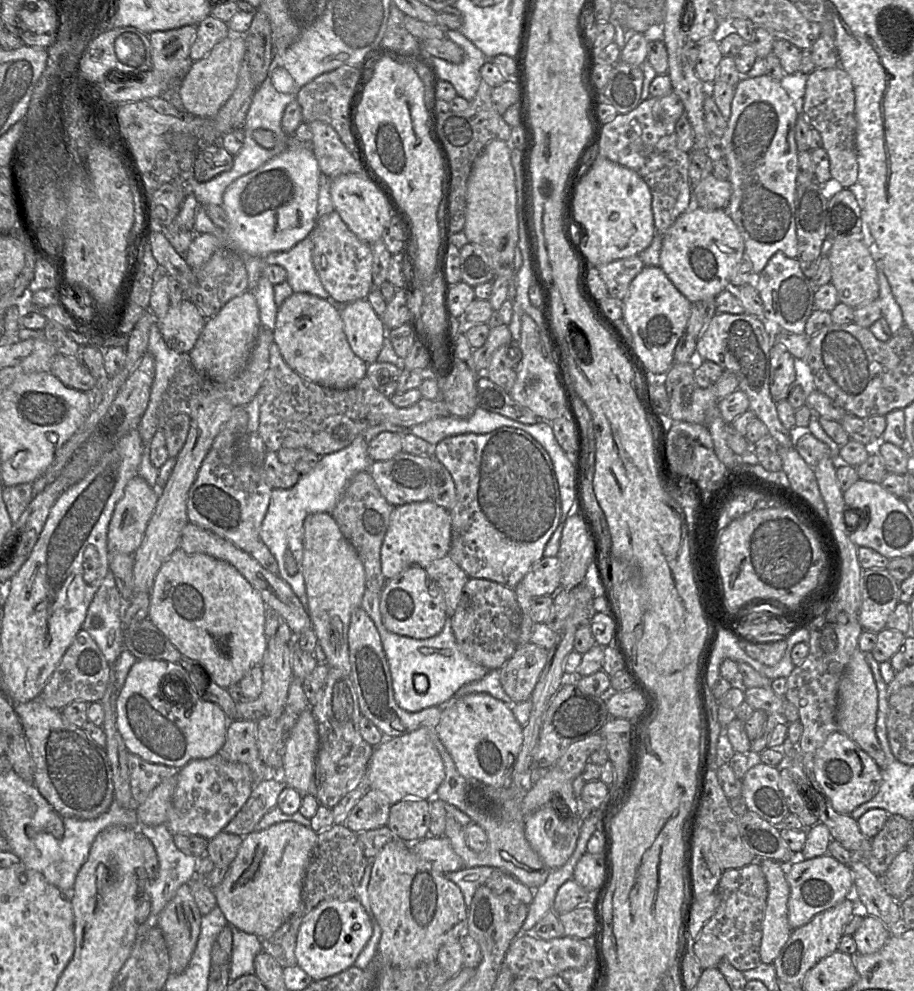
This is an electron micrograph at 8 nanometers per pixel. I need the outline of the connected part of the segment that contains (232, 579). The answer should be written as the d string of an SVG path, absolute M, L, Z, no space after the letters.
M178 548L155 578L149 618L180 653L201 665L217 685L228 689L240 683L255 666L262 665L268 647L266 609L261 594L233 565L202 553L187 554Z

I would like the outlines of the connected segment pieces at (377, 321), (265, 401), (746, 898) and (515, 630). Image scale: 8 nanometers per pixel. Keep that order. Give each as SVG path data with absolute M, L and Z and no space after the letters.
M367 299L340 306L340 316L353 353L367 364L376 362L388 330Z
M276 343L270 345L269 368L257 399L260 405L258 434L267 451L275 453L285 448L304 448L324 456L349 446L363 431L381 423L411 429L450 415L443 400L422 398L410 407L398 408L375 389L368 376L347 389L326 388L310 382L286 364Z
M751 863L740 869L724 871L716 893L720 897L719 907L702 928L698 938L692 942L691 950L703 970L717 968L721 960L727 960L741 972L754 969L761 963L762 922L768 895L762 869L757 863Z
M469 578L454 615L453 635L464 655L489 670L500 669L513 655L520 633L521 611L514 588L487 579Z

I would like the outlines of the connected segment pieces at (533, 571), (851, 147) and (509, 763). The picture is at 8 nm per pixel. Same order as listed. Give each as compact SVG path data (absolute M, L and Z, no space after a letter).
M557 556L535 562L521 583L531 596L553 595L560 589L561 566Z
M841 66L814 69L808 75L802 113L821 135L823 148L829 156L832 178L843 187L852 186L858 178L855 93L850 76Z
M486 693L465 695L442 707L436 732L460 775L475 778L495 788L512 783L512 772L523 743L523 732L512 713L511 705Z

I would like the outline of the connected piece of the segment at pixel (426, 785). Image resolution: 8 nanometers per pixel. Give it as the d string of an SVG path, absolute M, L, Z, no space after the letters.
M420 728L399 737L383 739L373 748L367 775L370 788L382 792L392 805L404 799L428 799L442 783L445 771L428 729Z

